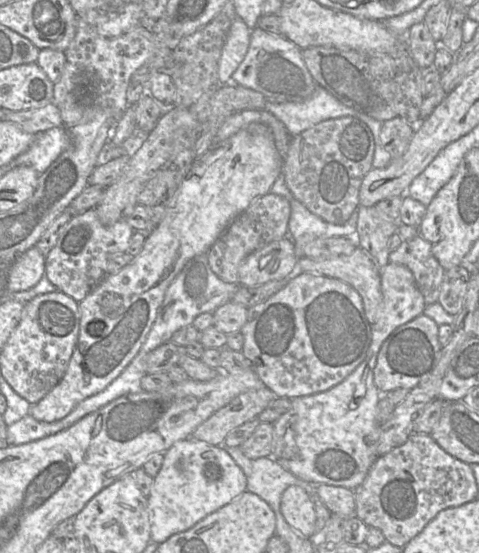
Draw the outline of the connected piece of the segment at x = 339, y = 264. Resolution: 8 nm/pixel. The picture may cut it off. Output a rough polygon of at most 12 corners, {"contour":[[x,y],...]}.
{"contour":[[360,247],[297,270],[339,279],[360,294],[369,323],[383,301],[380,269]]}

